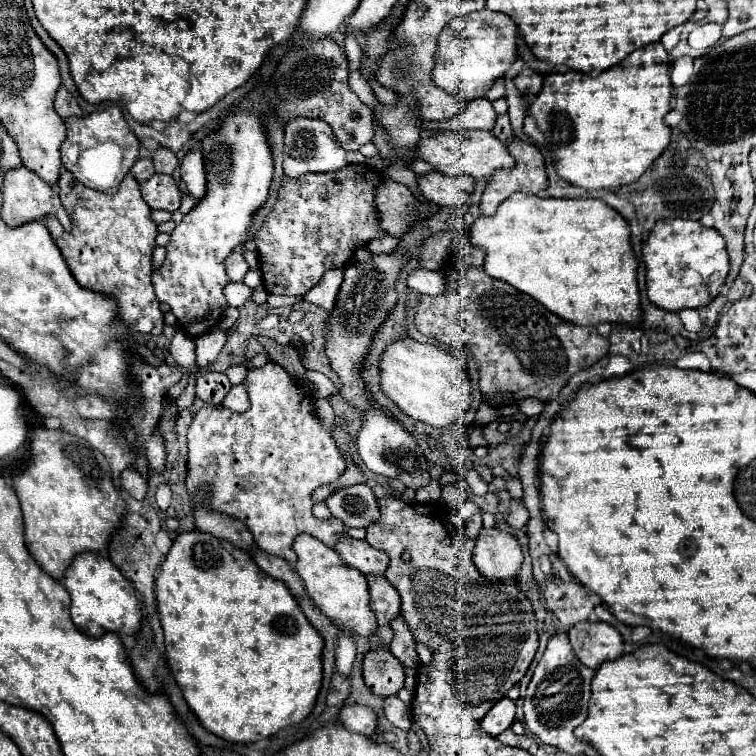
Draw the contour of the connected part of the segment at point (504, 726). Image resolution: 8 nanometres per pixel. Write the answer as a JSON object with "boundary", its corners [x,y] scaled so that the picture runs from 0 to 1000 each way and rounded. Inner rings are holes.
{"boundary":[[[664,923],[661,931],[653,931],[653,937],[640,947],[635,960],[643,966],[643,971],[656,976],[659,971],[664,971],[667,966],[672,966],[677,960],[680,947],[683,947],[683,931],[680,931],[680,926]]]}

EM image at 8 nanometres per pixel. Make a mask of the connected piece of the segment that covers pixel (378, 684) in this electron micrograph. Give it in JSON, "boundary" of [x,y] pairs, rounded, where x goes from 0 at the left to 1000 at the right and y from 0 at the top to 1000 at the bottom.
{"boundary":[[[487,860],[481,868],[481,902],[497,921],[521,921],[534,907],[534,881],[516,860]]]}

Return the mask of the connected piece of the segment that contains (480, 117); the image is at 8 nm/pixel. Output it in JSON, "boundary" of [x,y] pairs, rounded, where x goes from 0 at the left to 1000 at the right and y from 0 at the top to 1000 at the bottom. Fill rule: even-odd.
{"boundary":[[[643,130],[627,132],[619,140],[616,151],[608,151],[603,159],[593,159],[593,161],[577,161],[557,159],[556,165],[561,172],[595,172],[595,175],[606,175],[606,172],[616,172],[616,169],[632,169],[632,172],[651,172],[656,161],[656,148],[651,143],[651,135]]]}

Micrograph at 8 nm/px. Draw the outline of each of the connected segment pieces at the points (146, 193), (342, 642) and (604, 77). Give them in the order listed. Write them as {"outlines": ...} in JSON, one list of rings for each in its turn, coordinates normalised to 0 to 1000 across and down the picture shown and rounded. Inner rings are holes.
{"outlines":[[[[204,230],[198,238],[193,238],[188,246],[188,262],[201,278],[222,278],[233,280],[238,275],[241,254],[228,233]]],[[[450,836],[447,857],[444,857],[444,886],[450,886],[452,894],[463,894],[468,868],[471,868],[471,852],[460,839]]],[[[865,56],[839,67],[819,86],[791,101],[778,101],[746,85],[737,86],[725,101],[720,101],[717,122],[706,130],[696,151],[696,177],[728,201],[738,230],[749,241],[775,251],[807,251],[841,241],[886,190],[889,175],[886,167],[878,164],[878,153],[889,146],[885,70],[874,56]]]]}

